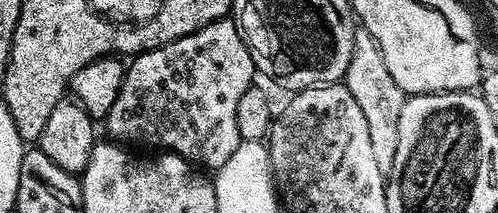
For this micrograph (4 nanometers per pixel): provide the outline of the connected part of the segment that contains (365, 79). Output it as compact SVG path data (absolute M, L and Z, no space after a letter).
M356 30L353 37L353 57L349 57L349 69L345 76L345 85L349 93L357 100L361 114L369 125L373 154L377 161L377 169L386 177L391 174L393 157L397 157L397 129L401 121L401 109L405 93L385 65L385 57L381 57L379 43L367 31Z

